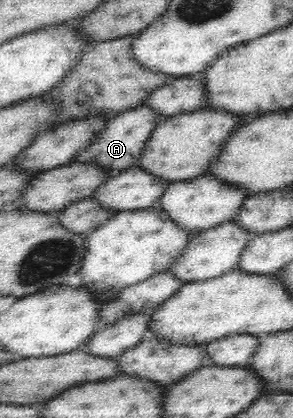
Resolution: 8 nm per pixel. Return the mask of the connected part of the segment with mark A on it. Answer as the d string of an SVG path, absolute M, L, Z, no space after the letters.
M145 105L116 115L107 122L105 128L101 128L95 134L95 140L87 148L77 152L69 163L97 163L97 165L101 165L109 173L109 176L115 177L122 171L137 165L143 150L145 150L147 140L151 138L153 130L159 126L163 119L163 116Z

